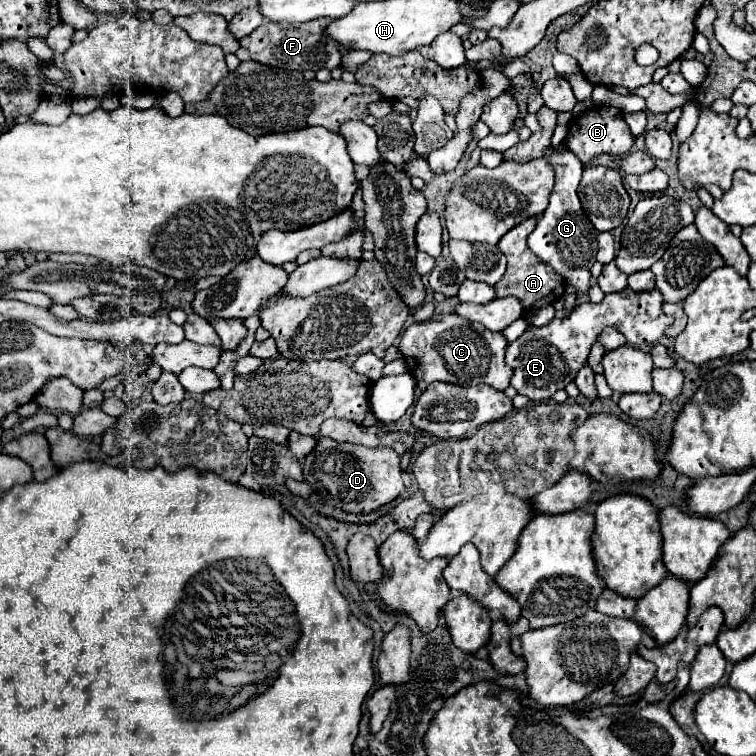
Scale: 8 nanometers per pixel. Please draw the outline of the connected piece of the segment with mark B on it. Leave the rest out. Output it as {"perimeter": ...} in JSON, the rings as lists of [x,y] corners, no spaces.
{"perimeter":[[[598,106],[598,108],[592,108],[592,110],[576,116],[570,122],[564,144],[568,146],[568,150],[572,150],[582,160],[582,164],[586,164],[590,158],[594,158],[598,154],[610,154],[610,156],[628,154],[628,150],[634,144],[634,136],[622,118],[622,110],[610,108],[610,106]]]}

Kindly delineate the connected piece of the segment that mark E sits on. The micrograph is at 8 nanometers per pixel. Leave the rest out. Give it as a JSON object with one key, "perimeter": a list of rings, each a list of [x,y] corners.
{"perimeter":[[[624,288],[622,292],[606,294],[600,304],[582,302],[576,304],[576,308],[564,318],[554,318],[542,328],[528,328],[506,348],[506,364],[514,368],[512,386],[518,390],[518,394],[524,394],[534,402],[552,398],[554,392],[564,390],[566,384],[576,378],[578,370],[586,364],[592,344],[606,326],[618,328],[632,346],[656,344],[664,336],[664,330],[674,322],[672,316],[662,312],[662,304],[664,298],[658,288],[646,292]]]}

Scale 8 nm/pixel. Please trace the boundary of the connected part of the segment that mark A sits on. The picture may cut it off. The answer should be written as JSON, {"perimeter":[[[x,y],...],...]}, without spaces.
{"perimeter":[[[528,218],[526,222],[522,222],[522,226],[514,226],[514,230],[510,230],[510,234],[506,234],[506,238],[502,238],[502,242],[498,242],[498,248],[508,258],[508,268],[502,276],[502,280],[496,284],[496,296],[498,298],[516,296],[524,304],[524,310],[526,310],[524,318],[526,320],[530,320],[530,316],[536,310],[540,310],[546,304],[552,304],[554,300],[558,300],[564,294],[562,276],[556,274],[552,270],[552,266],[546,266],[544,262],[540,262],[538,256],[526,244],[526,238],[534,230],[534,226],[536,226],[536,218]]]}

